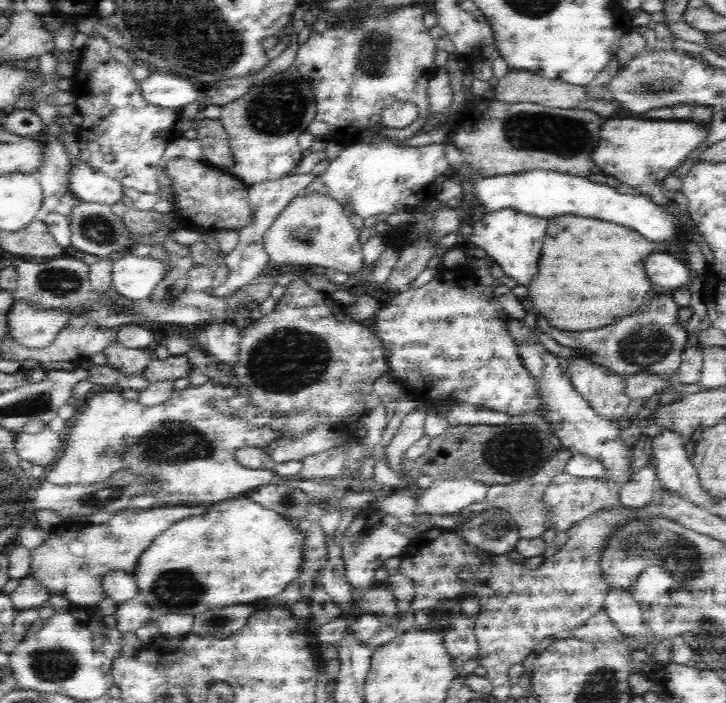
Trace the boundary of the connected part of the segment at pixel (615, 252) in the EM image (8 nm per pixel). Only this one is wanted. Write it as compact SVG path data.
M563 214L547 219L540 272L536 280L532 280L534 284L530 284L528 288L534 307L548 318L553 328L569 332L603 328L616 320L634 314L644 302L648 302L650 290L655 288L650 284L646 274L646 260L661 250L660 245L654 246L654 244L624 225L592 217Z

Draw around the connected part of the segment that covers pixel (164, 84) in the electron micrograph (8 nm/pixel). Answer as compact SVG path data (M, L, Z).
M154 71L139 84L146 101L156 107L170 108L176 112L201 99L201 87L164 72Z

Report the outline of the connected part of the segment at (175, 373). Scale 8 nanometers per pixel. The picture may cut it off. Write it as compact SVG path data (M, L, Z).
M189 354L182 356L170 356L164 361L153 360L152 365L142 373L142 376L149 382L163 382L169 380L170 383L180 378L189 378L194 372L194 366L189 360Z

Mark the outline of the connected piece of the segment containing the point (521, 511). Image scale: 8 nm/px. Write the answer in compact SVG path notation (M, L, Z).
M558 449L550 458L548 462L536 472L533 476L514 480L510 484L497 484L488 488L488 494L480 504L471 504L468 508L460 510L460 516L463 519L472 518L472 516L482 512L482 506L502 507L515 520L517 531L520 539L534 539L547 529L544 519L543 510L541 510L540 499L542 493L548 483L554 476L565 473L565 469L569 466L568 462L571 460L572 453L570 450Z

